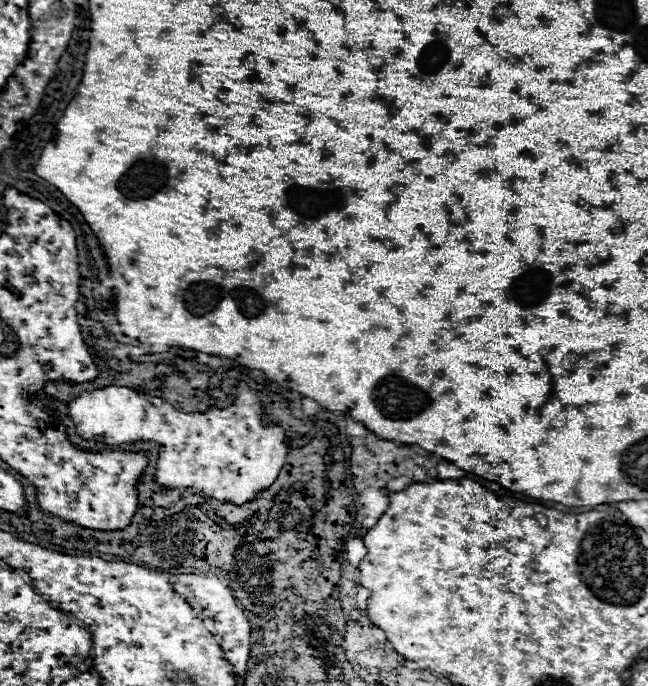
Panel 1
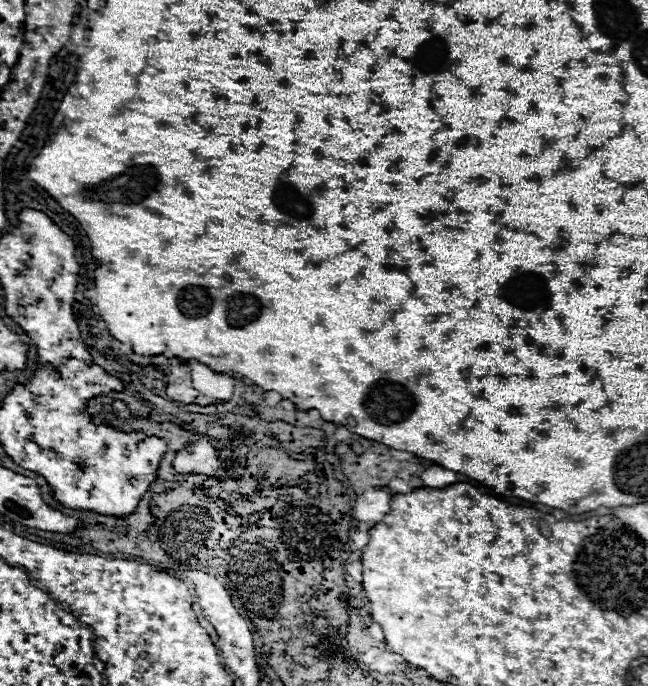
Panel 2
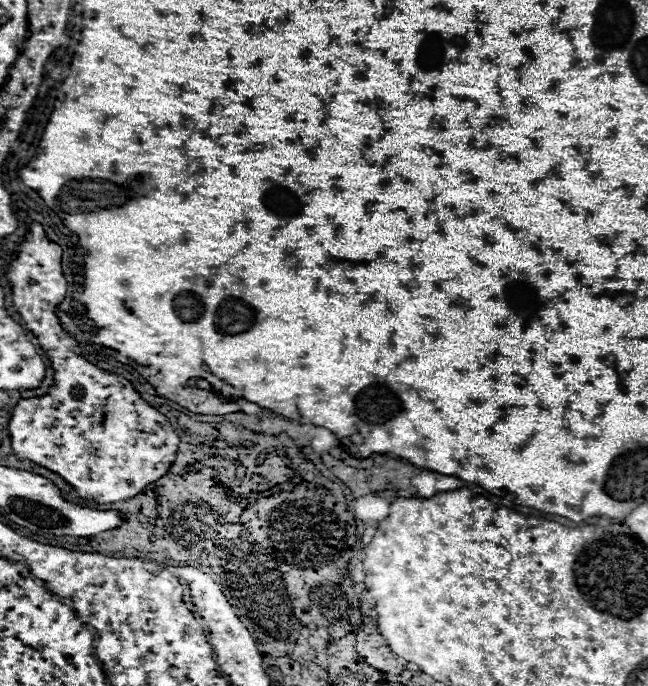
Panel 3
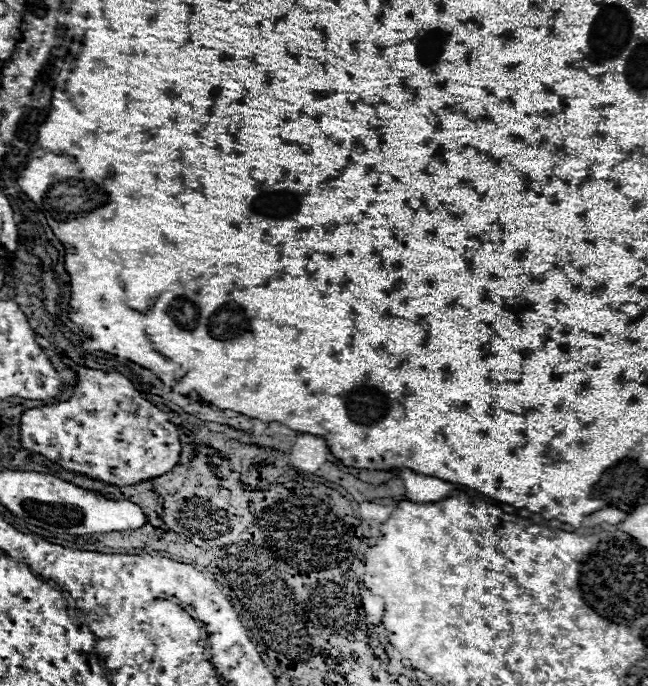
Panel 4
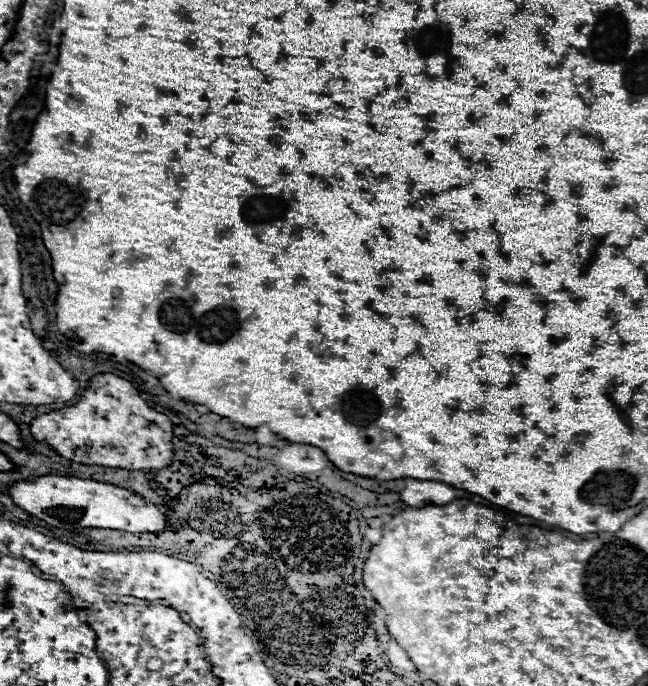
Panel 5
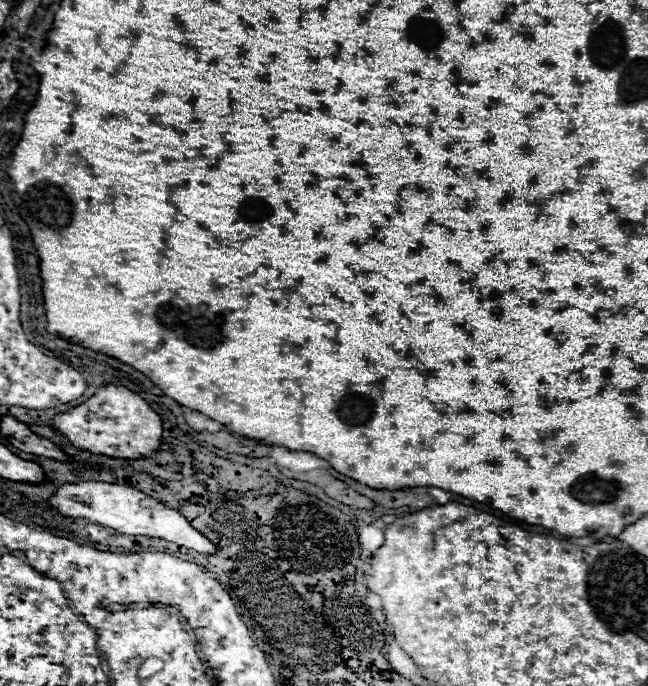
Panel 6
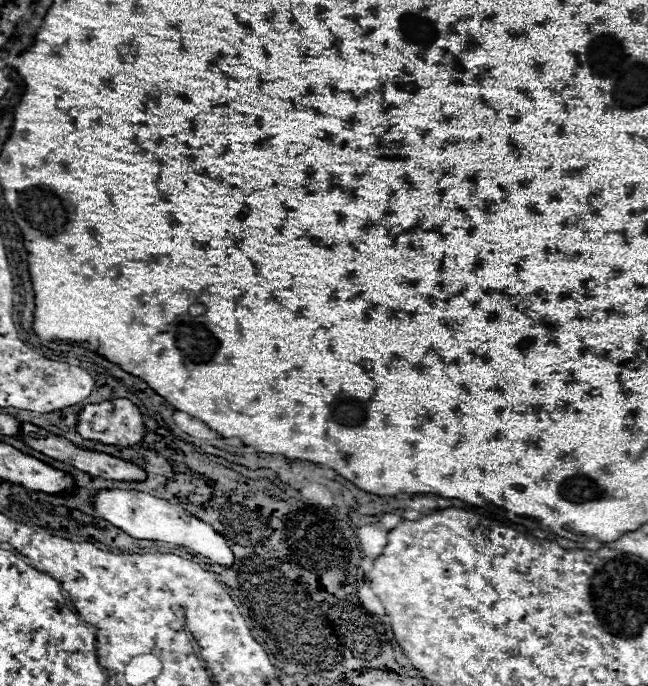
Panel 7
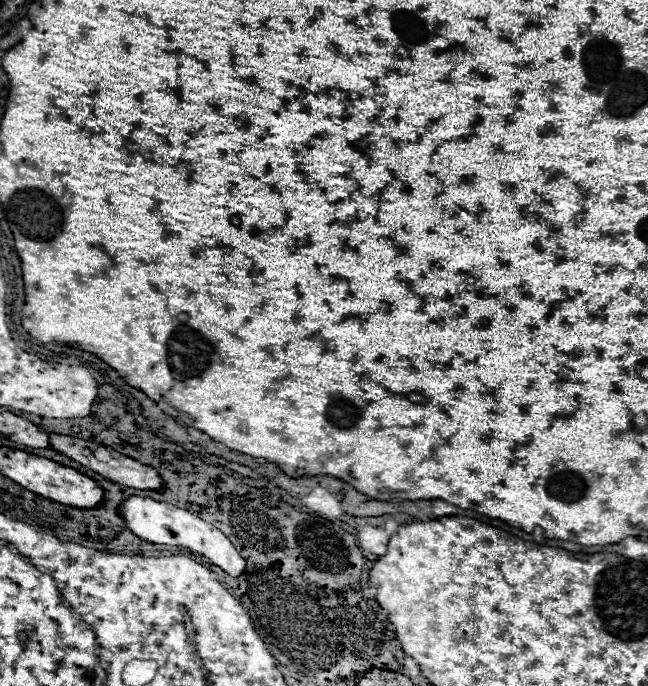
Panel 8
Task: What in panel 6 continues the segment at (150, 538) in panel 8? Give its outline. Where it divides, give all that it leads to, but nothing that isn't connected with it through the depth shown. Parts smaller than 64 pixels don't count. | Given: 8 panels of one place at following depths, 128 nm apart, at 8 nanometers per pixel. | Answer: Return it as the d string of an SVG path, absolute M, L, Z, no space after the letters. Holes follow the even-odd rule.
M74 482L74 484L62 484L54 496L48 498L48 508L58 510L62 516L70 518L86 518L94 524L102 524L106 528L114 528L120 534L128 536L152 536L152 538L164 538L168 542L174 542L178 546L186 546L196 552L216 552L216 546L208 542L202 534L198 534L188 520L178 514L176 510L170 510L166 506L156 508L144 508L140 506L142 500L148 496L136 488L120 486L120 484L108 484L108 482Z

